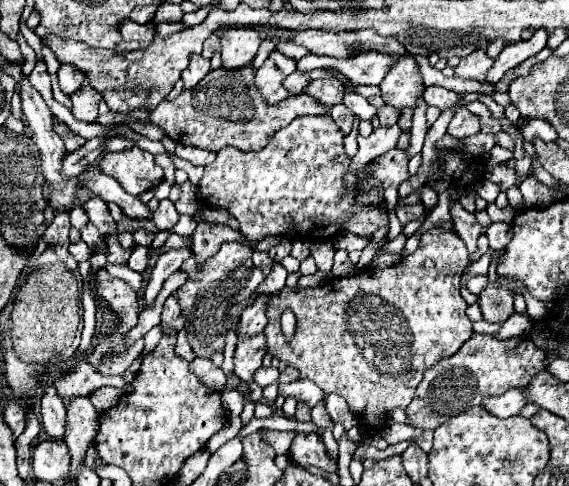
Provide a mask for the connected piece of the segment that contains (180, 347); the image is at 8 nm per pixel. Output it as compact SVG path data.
M182 329L182 331L178 333L178 343L176 343L176 353L178 353L180 357L184 357L186 361L192 361L192 359L196 357L196 353L192 351L192 347L190 347L190 343L188 343L188 339L186 339L186 329Z

